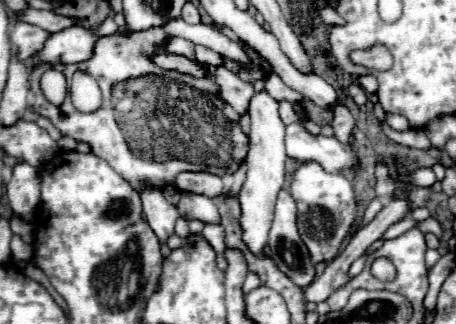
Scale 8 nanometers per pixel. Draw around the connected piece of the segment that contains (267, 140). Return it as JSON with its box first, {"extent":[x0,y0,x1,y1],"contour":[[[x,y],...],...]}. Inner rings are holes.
{"extent":[240,90,284,254],"contour":[[[260,90],[250,100],[250,152],[246,156],[248,174],[240,190],[240,206],[242,206],[242,230],[244,230],[244,242],[254,254],[260,254],[262,248],[268,242],[268,230],[274,218],[274,204],[278,198],[278,192],[284,184],[284,122],[280,118],[280,104],[274,100],[266,90]]]}

